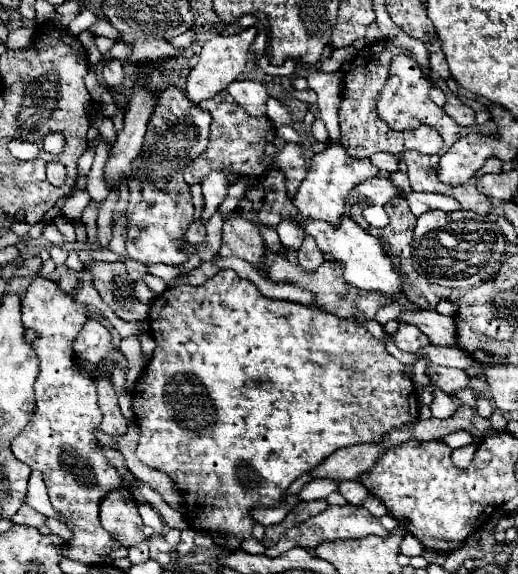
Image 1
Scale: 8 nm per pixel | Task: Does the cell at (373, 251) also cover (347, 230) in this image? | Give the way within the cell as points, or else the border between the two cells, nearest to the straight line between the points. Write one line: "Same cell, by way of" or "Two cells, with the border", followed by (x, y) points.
Same cell, by way of (360, 238)

